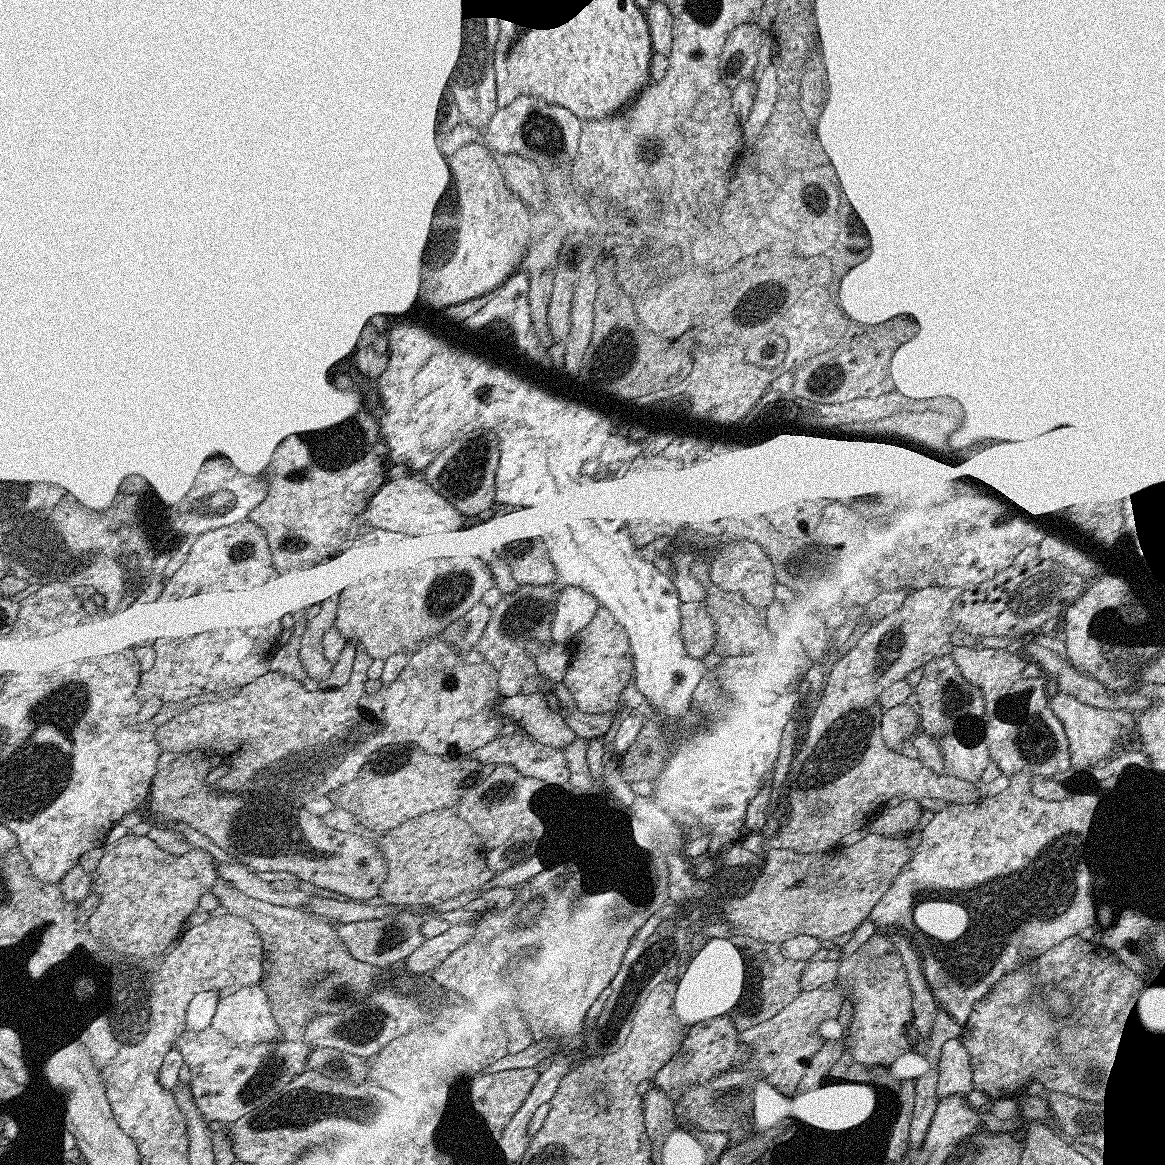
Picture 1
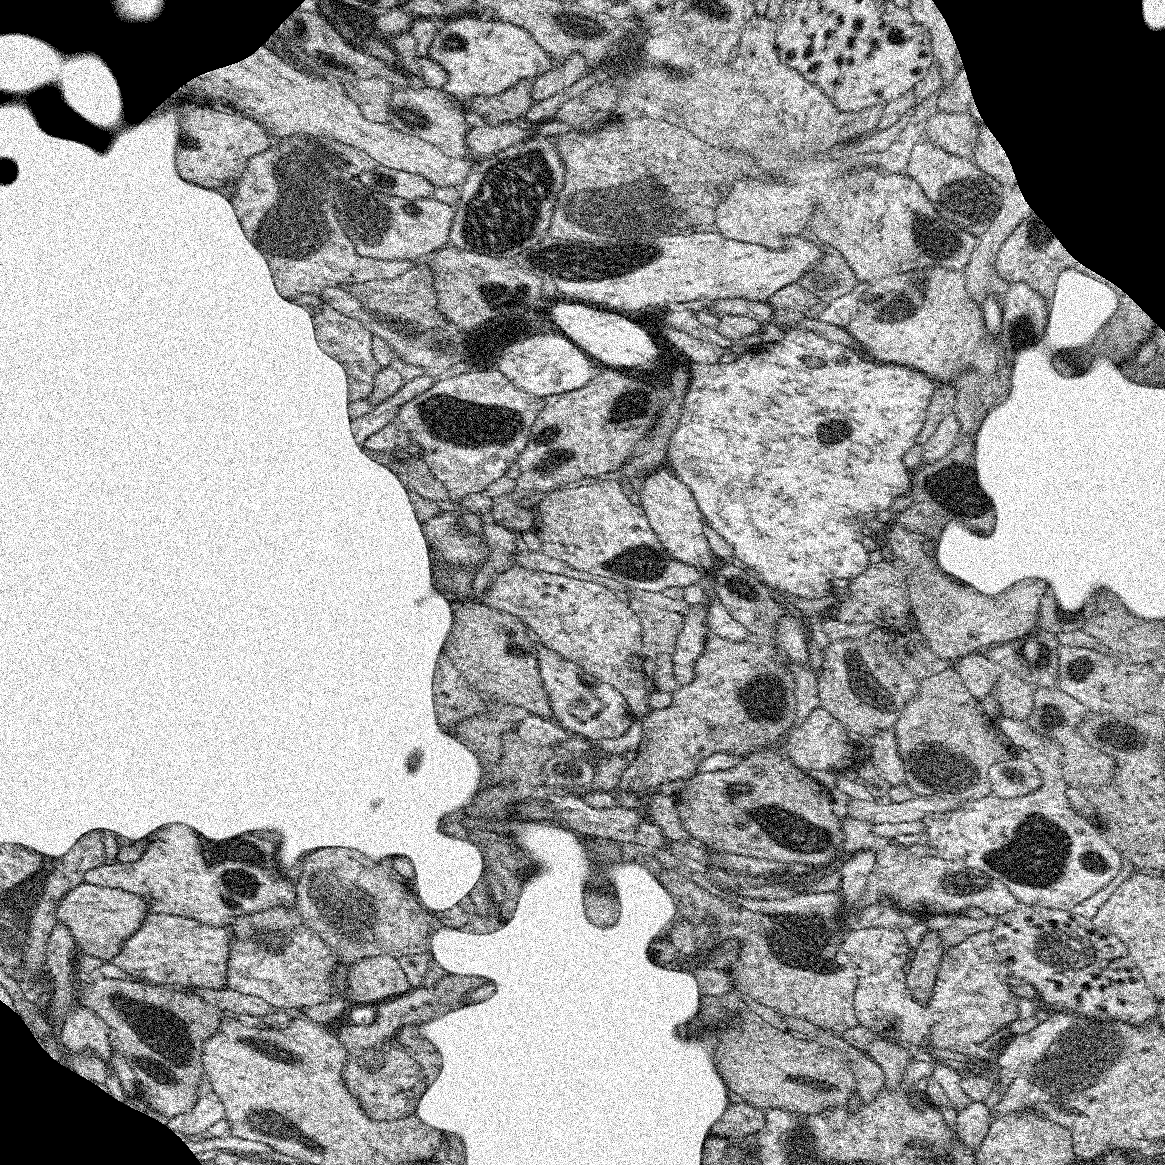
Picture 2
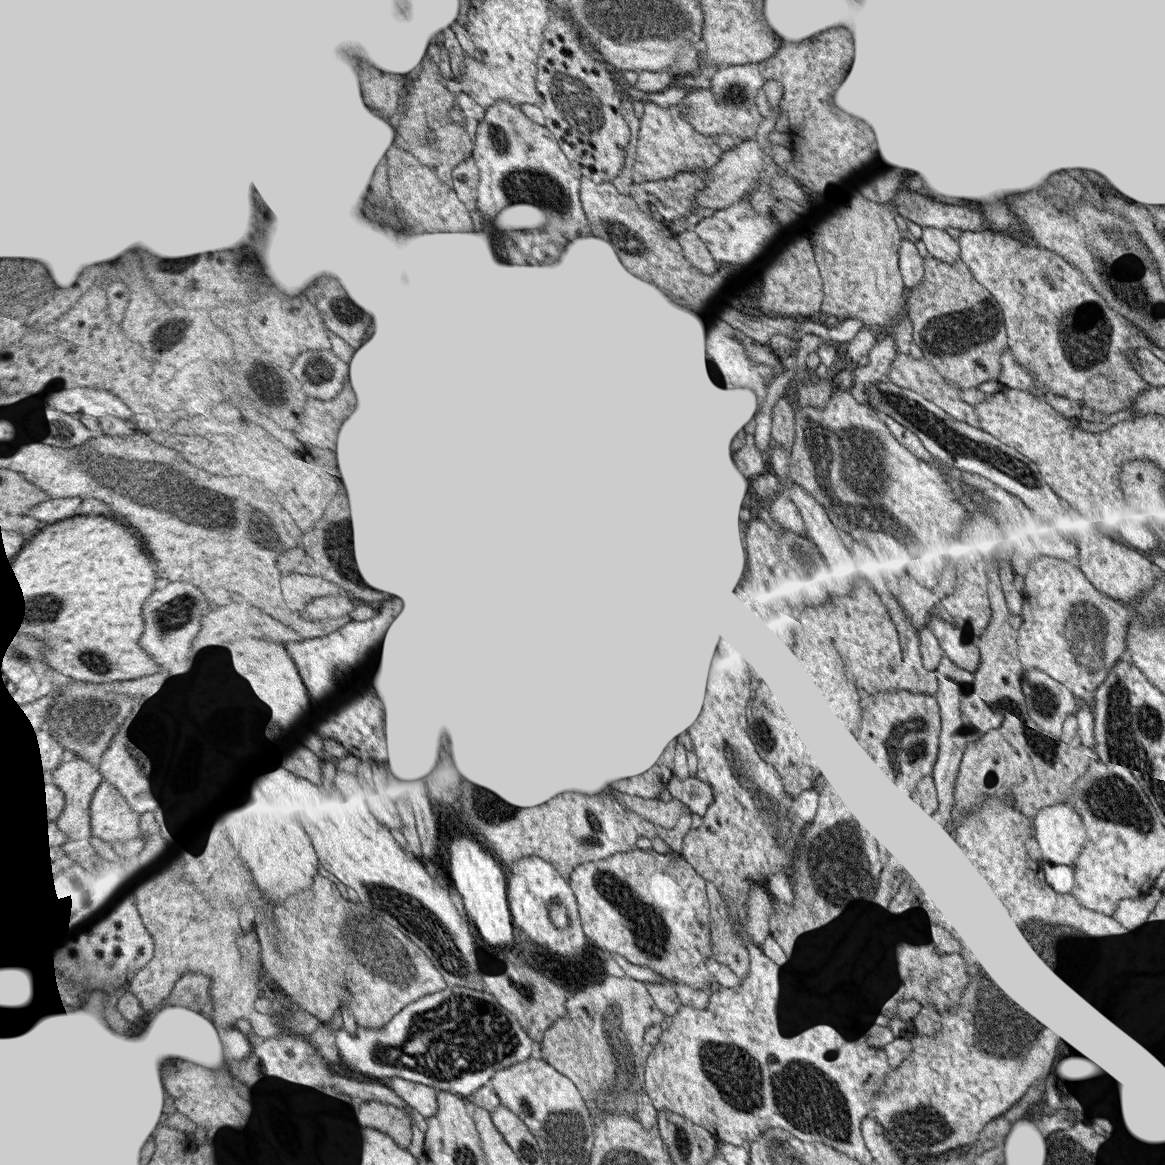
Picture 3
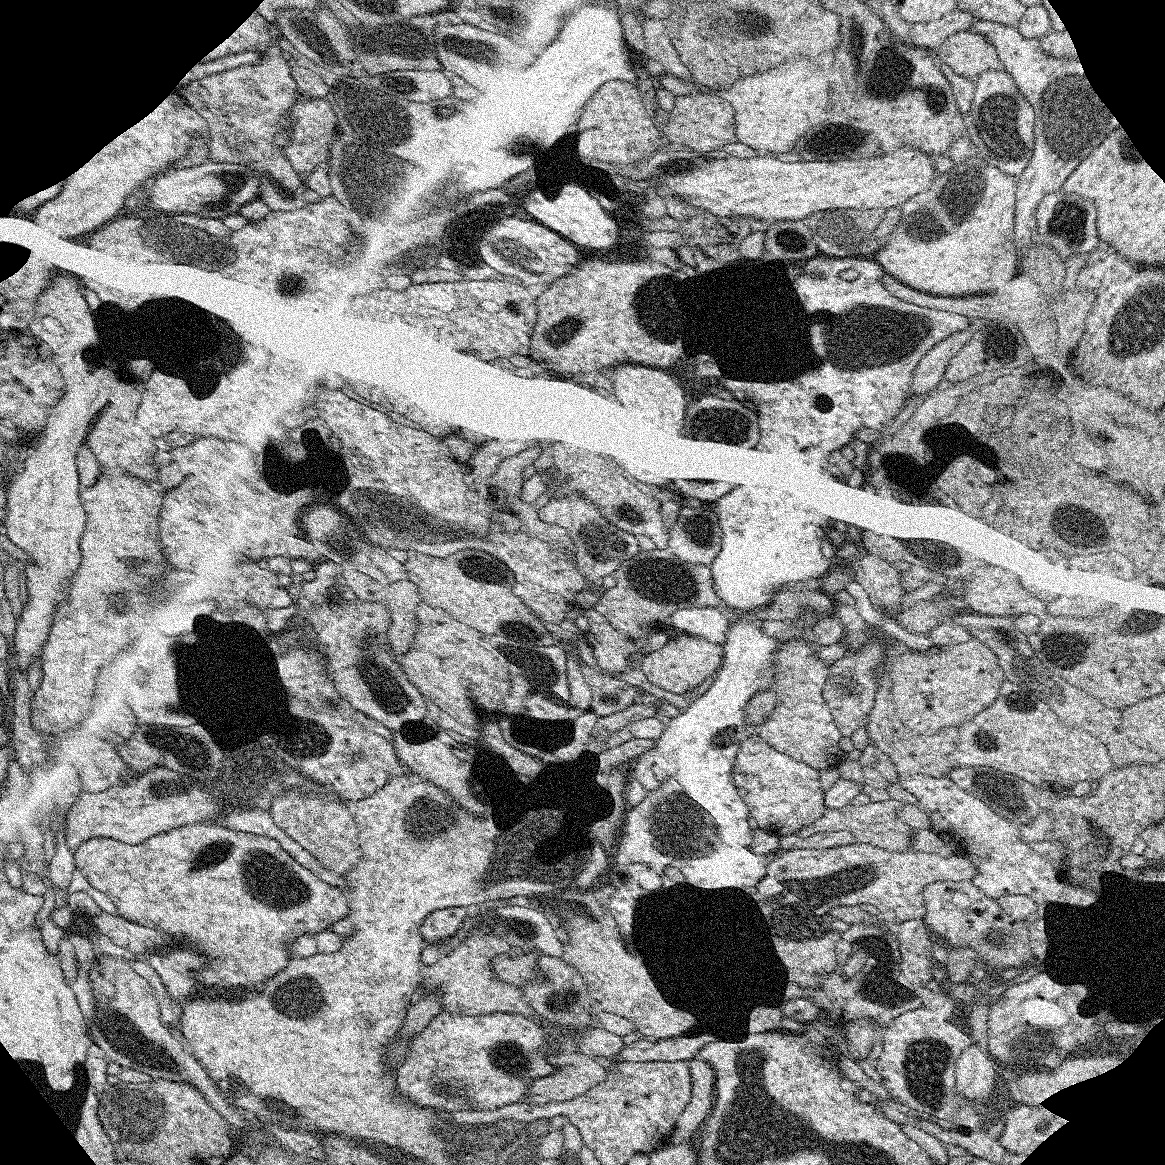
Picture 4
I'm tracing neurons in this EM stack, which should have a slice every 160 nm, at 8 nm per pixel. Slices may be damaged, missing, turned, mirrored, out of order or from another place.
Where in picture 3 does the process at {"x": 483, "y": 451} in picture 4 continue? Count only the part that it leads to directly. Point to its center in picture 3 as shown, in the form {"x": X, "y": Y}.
{"x": 668, "y": 815}

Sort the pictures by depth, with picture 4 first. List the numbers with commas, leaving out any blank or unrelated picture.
4, 1, 3, 2

